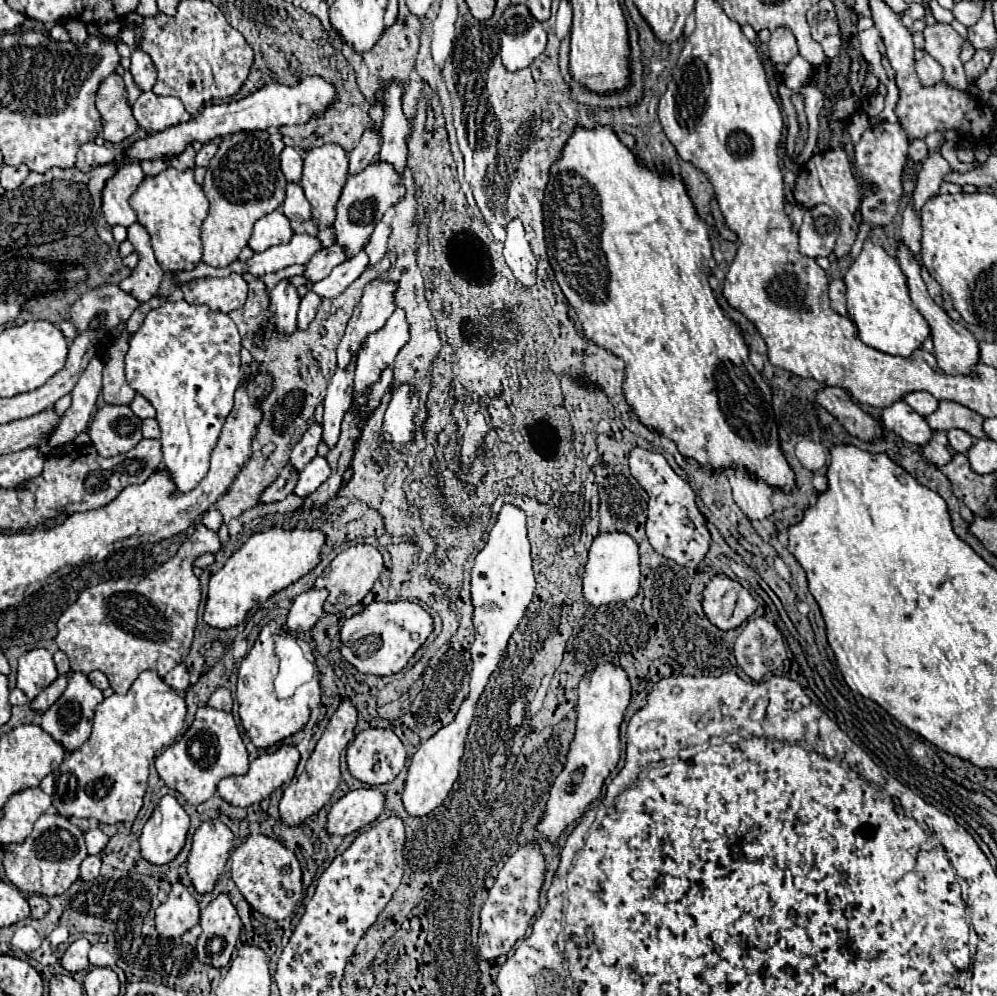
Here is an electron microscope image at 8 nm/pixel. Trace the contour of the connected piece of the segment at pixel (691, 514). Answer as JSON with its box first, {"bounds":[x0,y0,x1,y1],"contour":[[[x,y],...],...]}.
{"bounds":[629,447,711,569],"contour":[[[635,447],[629,455],[629,469],[631,475],[637,479],[637,483],[649,495],[645,531],[653,549],[659,555],[673,559],[680,566],[697,569],[709,551],[711,533],[707,529],[703,515],[695,505],[695,493],[689,487],[689,483],[669,467],[669,463],[661,453],[653,453],[639,447]]]}

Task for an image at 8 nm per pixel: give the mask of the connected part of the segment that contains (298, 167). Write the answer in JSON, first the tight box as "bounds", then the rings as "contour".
{"bounds":[281,147,303,183],"contour":[[[285,147],[281,153],[281,171],[287,181],[299,183],[303,175],[303,157],[293,147]]]}

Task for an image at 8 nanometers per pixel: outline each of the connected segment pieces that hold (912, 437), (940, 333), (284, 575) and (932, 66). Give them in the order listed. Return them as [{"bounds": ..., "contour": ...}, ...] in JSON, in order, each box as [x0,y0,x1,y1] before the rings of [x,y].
[{"bounds":[881,401,933,445],"contour":[[[895,401],[891,407],[885,407],[881,419],[885,429],[893,431],[907,443],[925,445],[931,439],[933,431],[927,421],[919,413],[915,413],[905,401]]]},{"bounds":[897,243,979,377],"contour":[[[899,243],[897,249],[897,259],[899,265],[903,269],[903,273],[907,275],[907,285],[909,285],[909,295],[913,301],[913,307],[927,319],[929,327],[931,327],[931,337],[933,337],[933,345],[935,345],[935,357],[937,357],[937,365],[947,373],[947,375],[969,375],[973,377],[973,367],[979,365],[979,341],[973,337],[973,333],[969,329],[965,329],[963,325],[955,323],[927,293],[927,287],[919,275],[921,265],[911,257],[911,251]]]},{"bounds":[203,527,327,629],"contour":[[[271,527],[267,531],[253,533],[209,581],[209,595],[203,619],[205,623],[229,629],[239,625],[251,607],[269,599],[273,593],[289,587],[321,561],[321,549],[327,537],[315,529],[283,529]]]},{"bounds":[915,53,943,85],"contour":[[[925,53],[925,57],[921,61],[917,61],[915,71],[917,71],[917,77],[923,77],[923,79],[919,79],[923,85],[935,85],[943,77],[941,65],[931,55],[927,55],[927,53]]]}]

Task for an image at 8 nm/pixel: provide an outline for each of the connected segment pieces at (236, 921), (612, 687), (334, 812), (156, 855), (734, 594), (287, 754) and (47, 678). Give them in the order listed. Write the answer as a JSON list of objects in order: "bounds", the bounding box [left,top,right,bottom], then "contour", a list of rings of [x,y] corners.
[{"bounds":[197,895,241,967],"contour":[[[217,895],[201,913],[203,933],[197,941],[197,957],[201,963],[225,967],[231,959],[241,933],[241,919],[229,895]]]},{"bounds":[537,663,631,841],"contour":[[[599,663],[581,679],[577,699],[577,731],[567,753],[567,763],[549,791],[545,817],[537,827],[539,833],[543,833],[549,841],[557,841],[559,833],[569,823],[577,821],[587,809],[587,805],[601,795],[601,787],[607,775],[619,763],[621,755],[619,727],[623,723],[623,715],[629,703],[631,683],[627,679],[627,673],[621,667],[615,667],[615,663]]]},{"bounds":[325,787,383,837],"contour":[[[373,787],[349,791],[337,803],[333,803],[333,807],[327,815],[325,831],[329,837],[351,835],[351,833],[363,829],[365,825],[373,823],[381,811],[383,811],[381,791],[377,791]]]},{"bounds":[139,795,189,865],"contour":[[[173,795],[161,797],[139,837],[143,859],[153,865],[163,865],[175,859],[185,845],[187,829],[189,815],[183,805]]]},{"bounds":[703,575,757,629],"contour":[[[717,575],[703,591],[703,609],[719,629],[737,629],[749,615],[755,613],[757,601],[733,579]]]},{"bounds":[217,745,299,807],"contour":[[[281,745],[275,751],[267,751],[267,753],[259,755],[259,757],[255,757],[251,761],[249,771],[245,775],[221,779],[219,785],[217,785],[217,791],[219,791],[219,795],[227,803],[239,805],[239,807],[247,807],[251,803],[257,803],[257,801],[265,799],[267,795],[271,795],[271,791],[275,791],[277,787],[287,785],[293,779],[293,775],[295,775],[297,763],[299,763],[299,751],[297,751],[297,747],[295,745]]]},{"bounds":[17,649,57,699],"contour":[[[33,649],[19,659],[17,667],[17,689],[29,699],[35,699],[39,691],[57,679],[53,655],[47,649]]]}]

